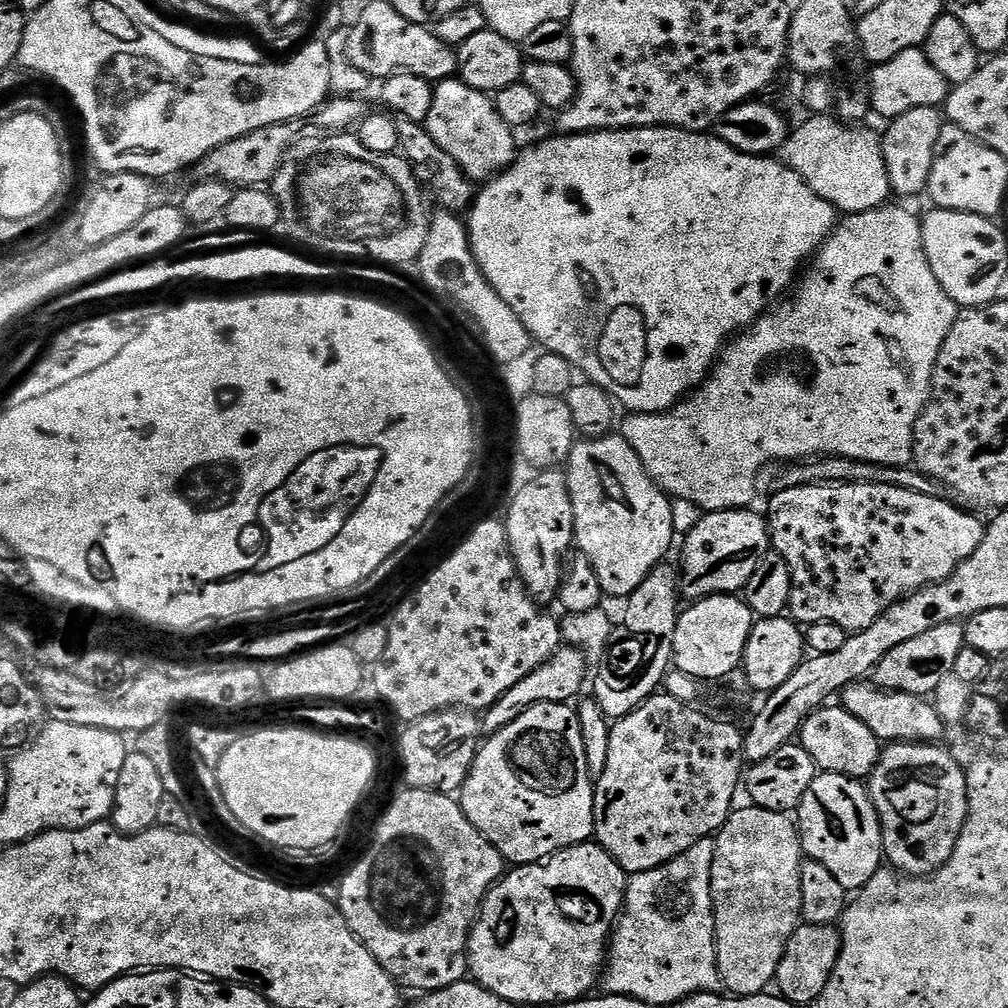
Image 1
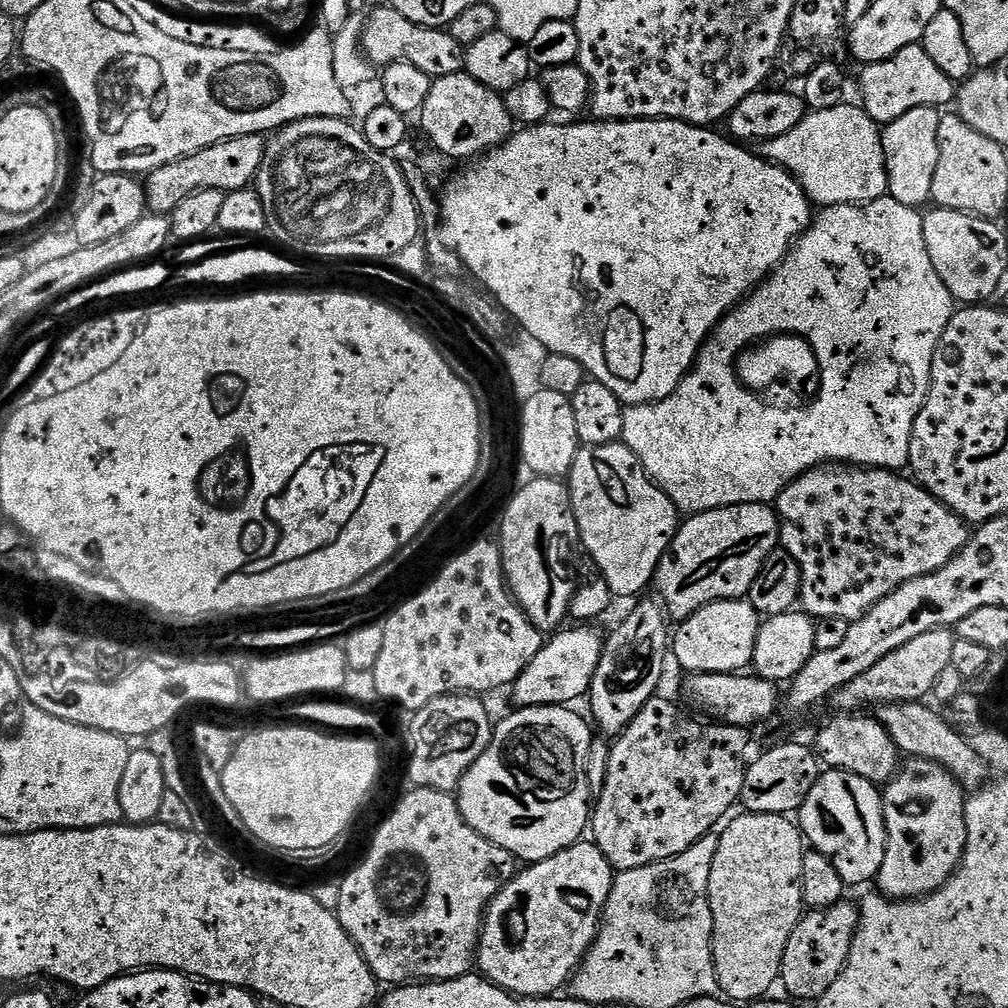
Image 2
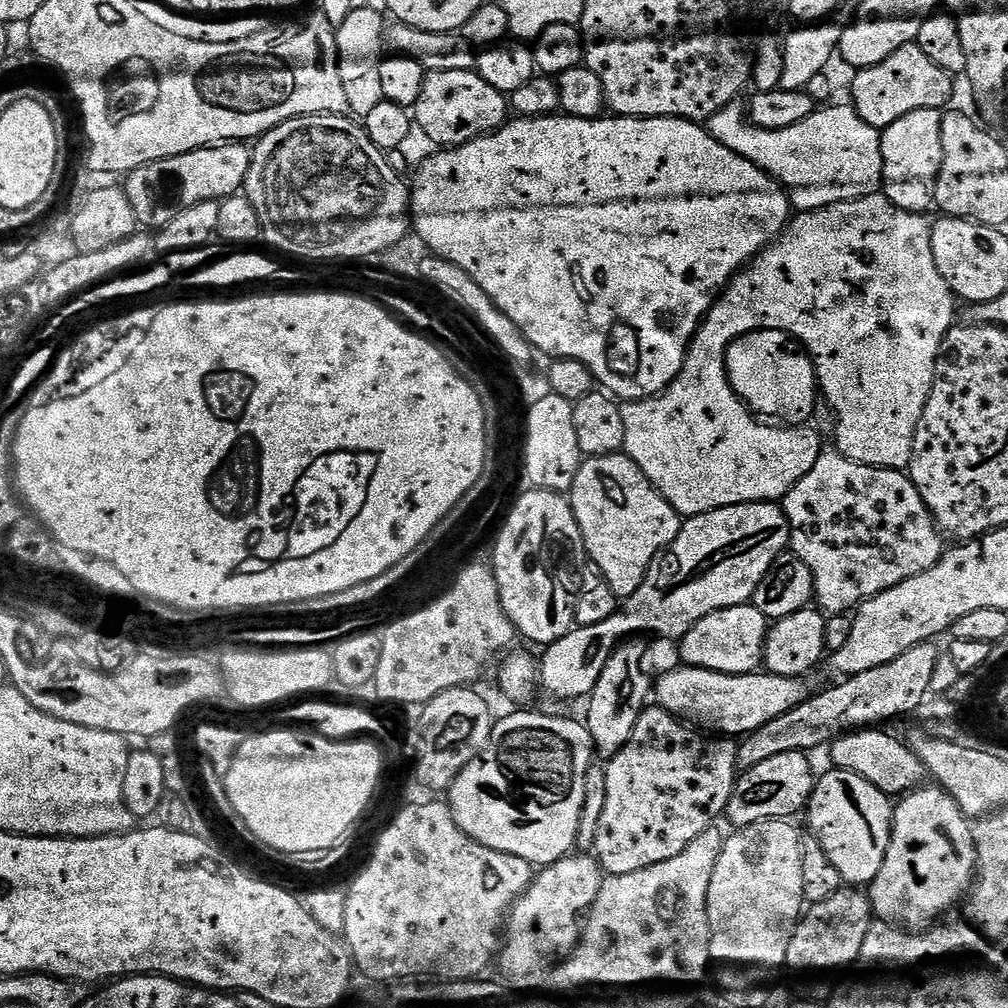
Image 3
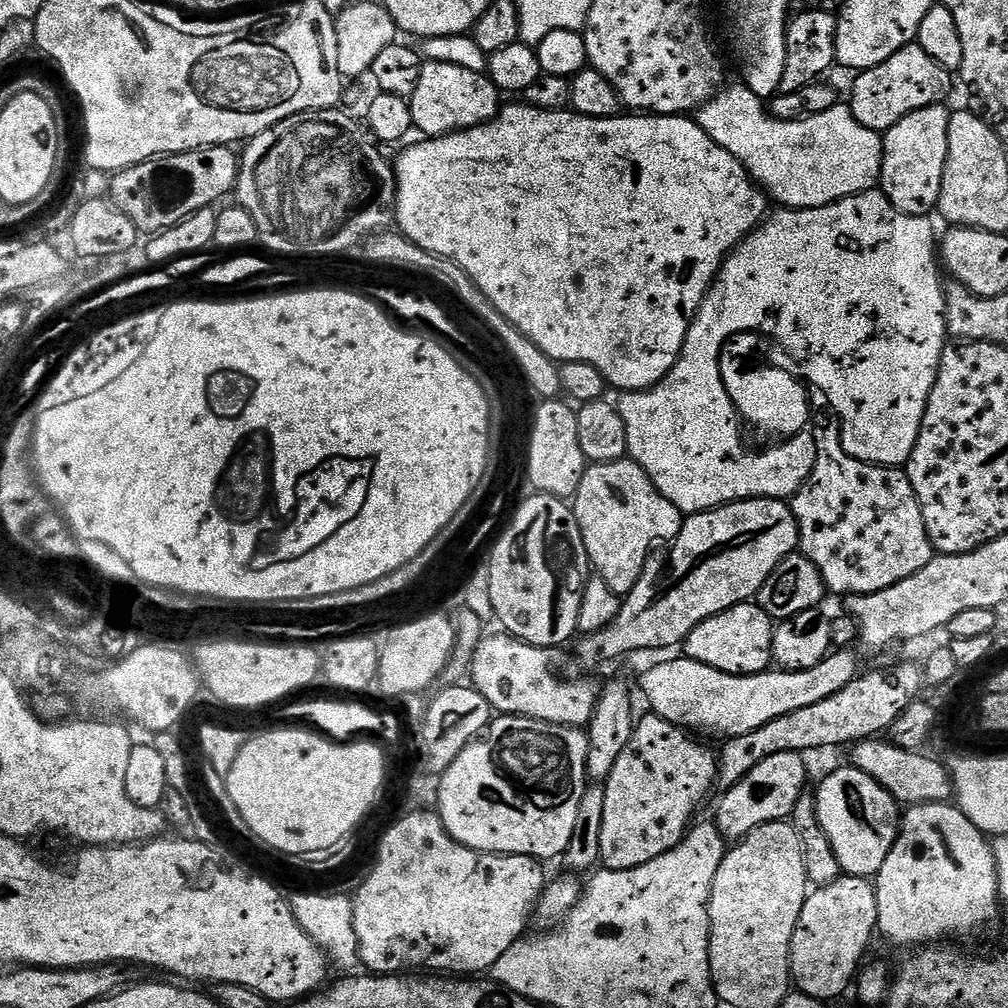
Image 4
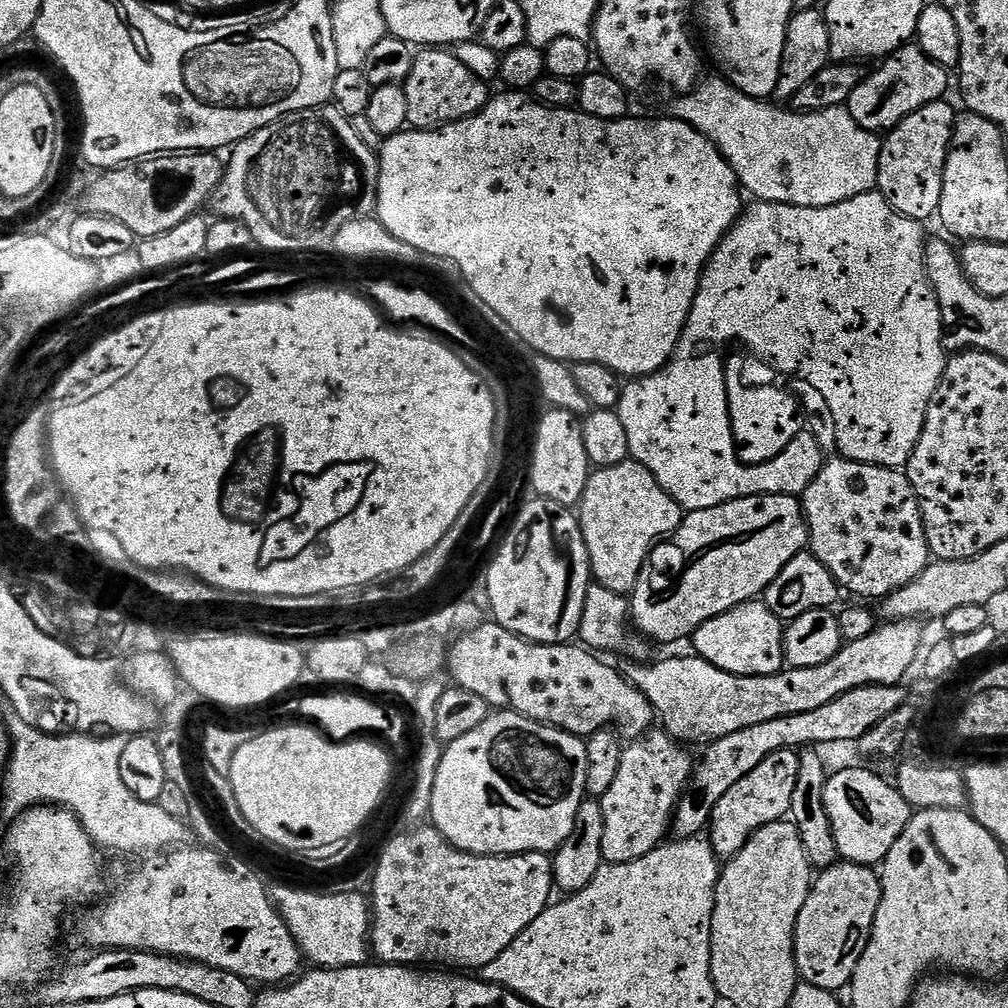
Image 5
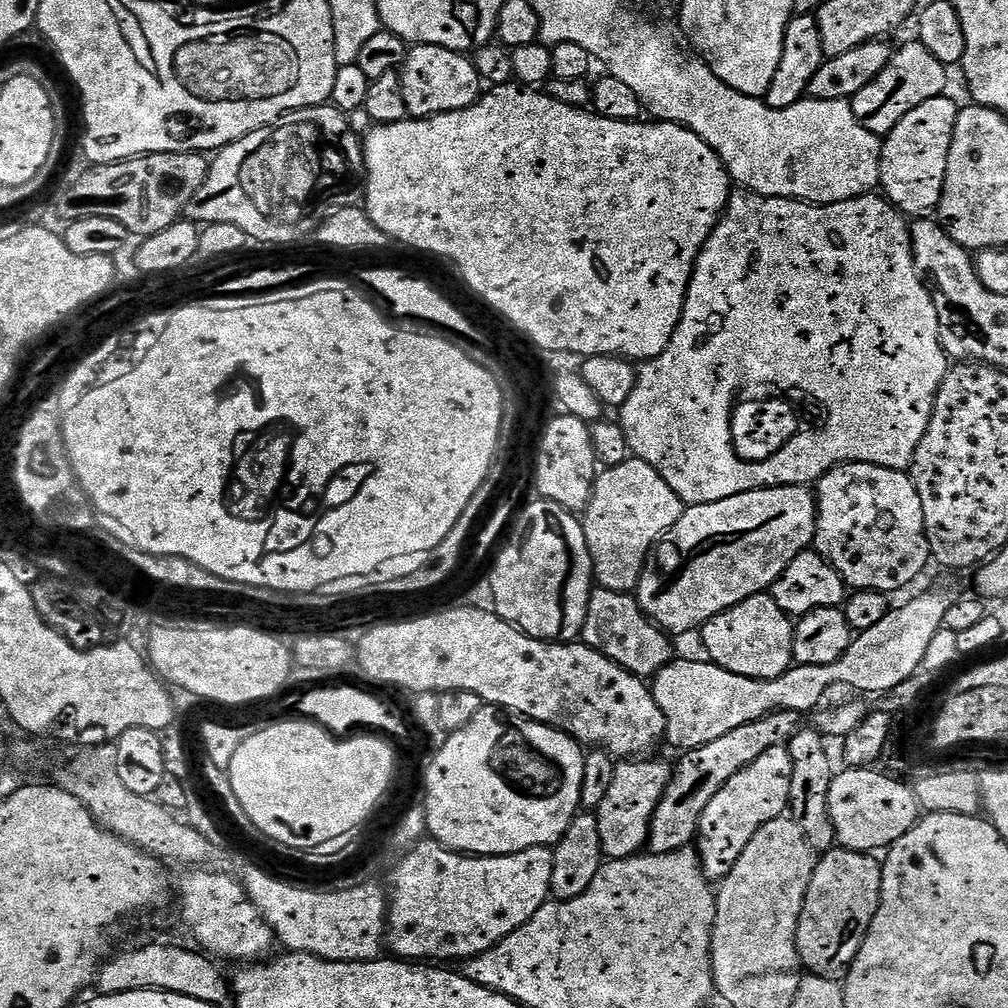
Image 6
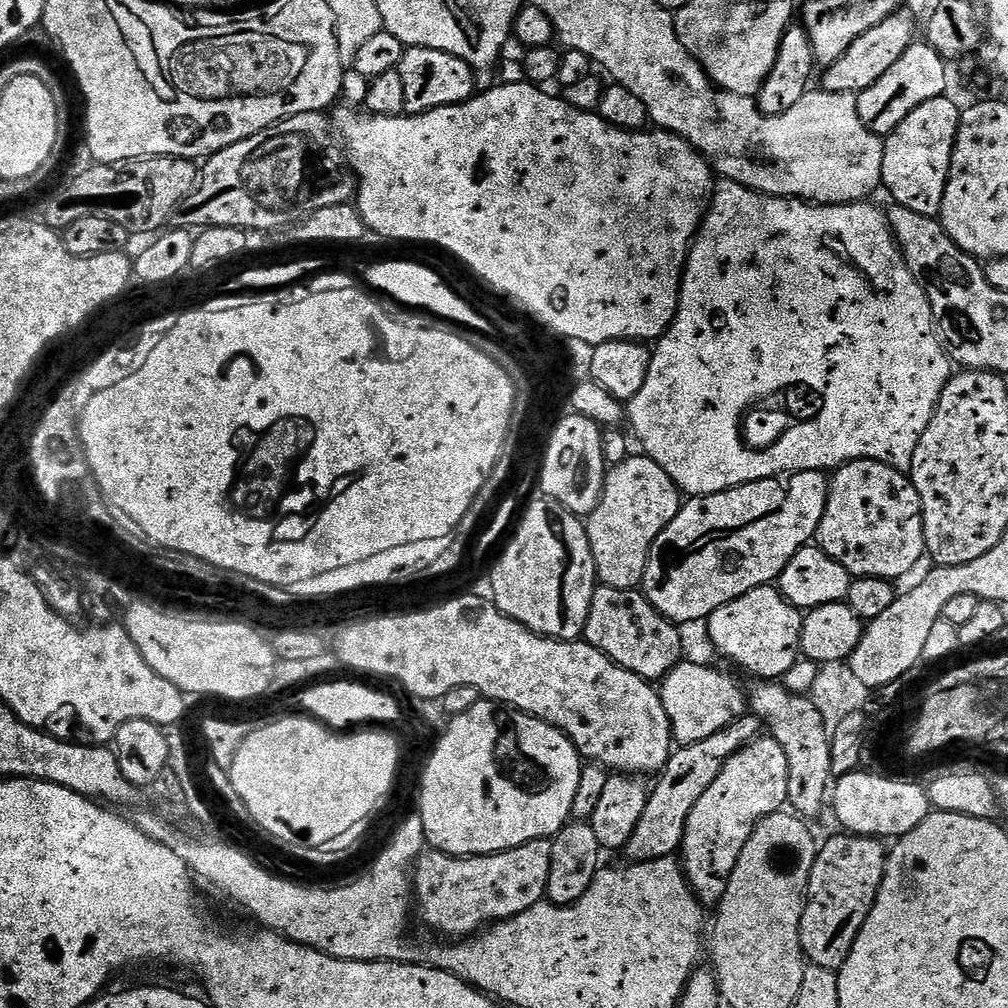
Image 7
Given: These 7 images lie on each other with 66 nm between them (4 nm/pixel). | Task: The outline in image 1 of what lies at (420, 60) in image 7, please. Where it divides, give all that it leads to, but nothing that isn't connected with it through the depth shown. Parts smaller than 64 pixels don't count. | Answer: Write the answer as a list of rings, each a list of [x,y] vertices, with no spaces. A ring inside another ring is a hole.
[[[459,78],[441,80],[435,85],[426,127],[430,138],[458,162],[473,182],[487,182],[499,176],[518,155],[516,140],[512,137],[514,130],[502,122],[495,99],[489,93],[474,90],[474,86],[466,86],[466,82]]]

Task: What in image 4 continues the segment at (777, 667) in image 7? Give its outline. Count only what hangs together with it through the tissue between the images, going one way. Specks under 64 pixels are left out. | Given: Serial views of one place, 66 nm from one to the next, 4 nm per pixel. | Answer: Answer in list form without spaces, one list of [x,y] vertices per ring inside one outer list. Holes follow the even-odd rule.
[[[759,603],[739,604],[725,612],[706,618],[688,635],[682,645],[683,655],[714,670],[735,676],[753,676],[773,667],[772,633],[774,621],[760,608]]]

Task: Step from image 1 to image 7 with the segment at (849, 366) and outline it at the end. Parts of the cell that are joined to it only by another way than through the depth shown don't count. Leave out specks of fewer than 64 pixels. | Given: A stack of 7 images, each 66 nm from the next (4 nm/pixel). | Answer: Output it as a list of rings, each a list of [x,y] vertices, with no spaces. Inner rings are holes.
[[[721,179],[721,180],[720,180],[720,181],[719,181],[719,183],[717,183],[717,184],[716,184],[716,185],[715,185],[715,188],[714,188],[714,191],[713,191],[713,193],[712,193],[712,202],[711,202],[711,205],[710,205],[710,211],[709,211],[709,213],[708,213],[708,215],[707,215],[707,216],[705,216],[705,217],[704,217],[704,219],[703,219],[703,221],[702,221],[702,227],[701,227],[701,229],[700,229],[700,231],[699,231],[699,232],[697,232],[697,233],[696,233],[696,238],[695,238],[695,240],[693,240],[693,241],[692,241],[692,246],[691,246],[691,248],[689,248],[689,249],[688,249],[688,261],[686,261],[686,263],[684,263],[684,277],[683,277],[683,278],[682,278],[682,282],[681,282],[681,283],[680,283],[680,301],[679,301],[679,302],[678,302],[678,310],[677,310],[677,311],[676,311],[676,317],[675,317],[675,318],[673,318],[673,320],[672,320],[672,324],[671,324],[671,326],[669,326],[669,327],[668,327],[668,329],[667,329],[667,330],[666,330],[666,331],[664,331],[664,335],[663,335],[663,336],[661,336],[661,337],[660,337],[660,339],[659,339],[659,340],[657,340],[657,341],[655,341],[655,344],[654,344],[654,347],[653,347],[653,348],[652,348],[652,349],[651,349],[651,352],[650,352],[650,355],[651,355],[651,357],[652,357],[652,361],[651,361],[651,362],[650,362],[650,366],[649,366],[649,367],[648,367],[648,369],[647,369],[647,370],[646,370],[646,382],[645,382],[645,383],[644,383],[644,385],[643,385],[643,386],[642,386],[642,390],[638,390],[638,394],[637,394],[637,395],[636,395],[636,396],[635,396],[635,397],[634,397],[634,398],[633,398],[633,400],[629,400],[629,401],[627,401],[627,404],[626,404],[626,424],[627,424],[627,420],[628,420],[628,424],[629,424],[629,426],[630,426],[630,427],[632,427],[632,432],[633,432],[633,433],[632,433],[632,432],[631,432],[631,435],[632,435],[632,436],[633,436],[633,437],[634,437],[634,440],[635,440],[635,436],[634,436],[634,435],[636,435],[636,440],[637,440],[637,442],[638,442],[638,443],[640,443],[640,448],[639,448],[639,451],[640,451],[640,452],[641,452],[641,453],[643,453],[643,455],[645,455],[645,456],[647,456],[647,457],[648,457],[648,459],[650,459],[650,460],[653,460],[653,462],[654,462],[654,463],[656,463],[656,465],[658,465],[658,466],[659,466],[659,468],[660,468],[660,469],[662,469],[662,471],[664,471],[664,472],[665,472],[665,474],[667,474],[667,476],[668,476],[668,477],[670,477],[670,479],[671,479],[671,480],[672,480],[672,482],[673,482],[673,484],[675,484],[675,485],[676,485],[676,487],[677,487],[677,489],[679,489],[679,491],[680,491],[680,492],[681,492],[681,493],[683,493],[683,495],[684,495],[684,496],[685,496],[685,497],[688,497],[688,498],[705,498],[705,497],[707,497],[707,496],[718,496],[718,495],[720,495],[720,494],[722,494],[722,493],[723,493],[723,492],[733,492],[733,491],[734,491],[734,490],[735,490],[735,489],[736,489],[736,488],[740,488],[740,487],[741,487],[741,486],[742,486],[742,485],[743,485],[743,484],[758,484],[758,483],[761,483],[761,482],[763,482],[763,481],[766,481],[766,480],[775,480],[775,479],[777,479],[777,478],[788,478],[788,477],[790,477],[790,476],[792,476],[792,475],[793,475],[793,474],[797,474],[797,473],[799,473],[799,472],[813,472],[813,473],[815,473],[815,472],[823,472],[823,473],[827,473],[827,472],[828,472],[828,471],[829,471],[829,470],[835,470],[835,469],[838,469],[838,468],[842,468],[842,467],[844,467],[844,465],[845,465],[845,464],[850,464],[850,463],[852,463],[852,461],[853,461],[853,460],[873,460],[873,461],[874,461],[874,462],[878,462],[878,463],[879,463],[879,464],[885,464],[885,465],[886,465],[886,466],[890,466],[890,467],[891,467],[891,468],[898,468],[898,469],[901,469],[901,470],[908,470],[908,469],[911,469],[911,467],[912,467],[912,459],[913,459],[913,458],[914,458],[914,450],[915,450],[915,449],[916,449],[916,447],[917,447],[917,446],[918,446],[918,442],[919,442],[919,441],[920,441],[920,439],[921,439],[921,438],[922,438],[922,434],[923,434],[923,433],[924,433],[924,431],[925,431],[925,430],[926,430],[926,426],[930,426],[930,422],[931,422],[931,421],[932,421],[932,415],[934,415],[934,414],[935,414],[935,412],[936,412],[936,403],[938,403],[938,402],[939,402],[939,401],[940,401],[940,395],[941,395],[941,394],[942,394],[942,390],[943,390],[943,389],[944,389],[944,387],[946,387],[946,386],[947,386],[947,384],[948,384],[948,380],[949,380],[949,379],[950,379],[950,378],[951,378],[951,377],[952,377],[952,375],[953,375],[953,374],[954,374],[954,365],[953,365],[953,363],[952,363],[952,361],[951,361],[951,360],[949,360],[949,359],[948,359],[948,353],[947,353],[947,351],[945,351],[945,349],[944,349],[944,348],[943,348],[943,347],[942,347],[942,341],[941,341],[941,339],[940,339],[940,337],[939,337],[939,335],[936,335],[936,334],[934,334],[934,321],[933,321],[933,318],[932,318],[932,307],[931,307],[931,306],[930,306],[930,302],[929,302],[929,301],[928,301],[928,299],[927,299],[927,298],[926,298],[926,294],[925,294],[925,293],[924,293],[924,291],[923,291],[923,290],[922,290],[922,286],[918,286],[918,282],[917,282],[917,281],[916,281],[916,279],[915,279],[915,278],[914,278],[914,274],[910,274],[910,270],[909,270],[909,269],[908,269],[908,267],[907,267],[907,266],[906,266],[906,262],[905,262],[905,261],[904,261],[904,255],[902,255],[902,253],[900,253],[900,248],[899,248],[899,246],[898,246],[898,245],[897,245],[897,244],[896,244],[896,239],[895,239],[895,238],[894,238],[894,234],[893,234],[893,233],[892,233],[892,228],[891,228],[891,226],[890,226],[890,225],[888,225],[888,217],[887,217],[887,215],[886,215],[886,212],[885,212],[885,209],[884,209],[884,208],[883,208],[883,207],[882,207],[882,208],[881,208],[881,209],[880,209],[880,208],[875,208],[875,206],[874,206],[874,205],[872,205],[872,202],[861,202],[861,203],[859,203],[859,204],[817,204],[817,205],[815,205],[815,204],[813,204],[813,203],[811,203],[811,202],[809,202],[809,201],[806,201],[806,200],[798,200],[798,199],[795,199],[795,198],[789,198],[789,197],[787,197],[787,196],[767,196],[767,194],[766,194],[766,193],[764,193],[764,192],[756,192],[756,191],[754,191],[754,189],[753,189],[753,188],[747,188],[747,187],[746,187],[746,186],[742,186],[742,185],[741,185],[741,184],[739,184],[739,183],[738,183],[738,182],[734,182],[734,181],[733,181],[733,180],[725,180],[725,179]],[[783,384],[812,384],[812,388],[817,388],[817,390],[819,390],[819,392],[821,392],[821,393],[822,393],[822,395],[824,395],[824,397],[825,397],[825,398],[826,398],[826,402],[827,402],[827,403],[828,403],[828,408],[824,408],[824,412],[823,412],[823,413],[822,413],[822,414],[821,414],[821,415],[817,415],[817,416],[816,416],[816,417],[815,417],[815,419],[813,419],[813,420],[812,420],[812,421],[811,421],[811,422],[800,422],[800,423],[798,423],[798,430],[797,430],[797,432],[793,432],[793,434],[792,434],[792,436],[788,436],[788,440],[784,440],[784,441],[783,441],[783,442],[782,442],[782,443],[780,443],[780,444],[779,444],[779,447],[776,447],[776,448],[775,448],[775,450],[774,450],[774,451],[773,451],[773,452],[772,452],[772,453],[771,453],[771,454],[769,454],[769,455],[768,455],[768,456],[767,456],[767,457],[763,457],[763,458],[762,458],[762,457],[760,457],[760,456],[748,456],[748,452],[740,452],[740,440],[736,440],[736,416],[740,416],[740,408],[744,408],[744,404],[748,404],[748,403],[750,403],[750,401],[751,401],[751,400],[756,400],[756,398],[757,398],[757,397],[761,397],[761,395],[762,395],[762,394],[765,394],[765,393],[771,393],[771,394],[774,394],[774,392],[775,392],[775,391],[776,391],[776,390],[777,390],[777,389],[778,389],[778,388],[781,388],[781,386],[782,386],[782,385],[783,385]]]

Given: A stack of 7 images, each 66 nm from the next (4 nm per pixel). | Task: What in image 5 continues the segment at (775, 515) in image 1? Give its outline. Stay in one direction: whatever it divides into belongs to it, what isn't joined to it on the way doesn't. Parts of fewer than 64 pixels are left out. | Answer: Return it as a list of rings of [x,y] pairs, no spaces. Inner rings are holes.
[[[847,458],[835,459],[829,459],[825,463],[819,474],[812,479],[810,486],[804,491],[802,497],[804,518],[808,522],[810,551],[812,555],[818,558],[818,562],[822,562],[822,566],[826,566],[826,570],[830,570],[830,574],[841,589],[849,588],[856,595],[856,598],[864,598],[860,596],[880,596],[879,598],[886,598],[891,592],[897,592],[898,589],[907,586],[911,580],[917,580],[930,563],[930,553],[928,551],[928,543],[926,542],[926,534],[924,533],[924,520],[920,516],[920,501],[916,499],[916,492],[912,489],[912,483],[909,482],[907,475],[895,467],[882,464],[863,464],[857,460]]]

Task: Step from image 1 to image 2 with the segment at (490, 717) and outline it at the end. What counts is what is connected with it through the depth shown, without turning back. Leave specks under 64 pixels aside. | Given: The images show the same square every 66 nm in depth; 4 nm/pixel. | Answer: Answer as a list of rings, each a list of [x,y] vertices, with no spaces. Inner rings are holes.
[[[596,626],[572,627],[576,628],[565,627],[563,630],[557,631],[551,638],[545,639],[542,650],[538,650],[538,654],[534,654],[534,658],[528,663],[526,670],[522,670],[522,674],[516,683],[511,685],[510,693],[512,692],[512,700],[516,703],[517,709],[537,708],[551,704],[572,706],[575,705],[575,700],[580,700],[583,696],[585,699],[591,693],[592,679],[598,670],[598,662],[604,653],[606,636],[605,633],[600,633]]]

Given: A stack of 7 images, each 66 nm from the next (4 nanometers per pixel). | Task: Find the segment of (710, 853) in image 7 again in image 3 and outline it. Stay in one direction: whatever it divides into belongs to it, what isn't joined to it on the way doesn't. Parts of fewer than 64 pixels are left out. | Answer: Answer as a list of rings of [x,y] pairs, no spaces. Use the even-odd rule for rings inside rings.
[[[803,752],[777,754],[745,771],[737,779],[736,788],[728,803],[726,820],[737,829],[763,820],[792,818],[795,812],[803,813],[808,807],[817,778],[810,770],[810,762]]]

